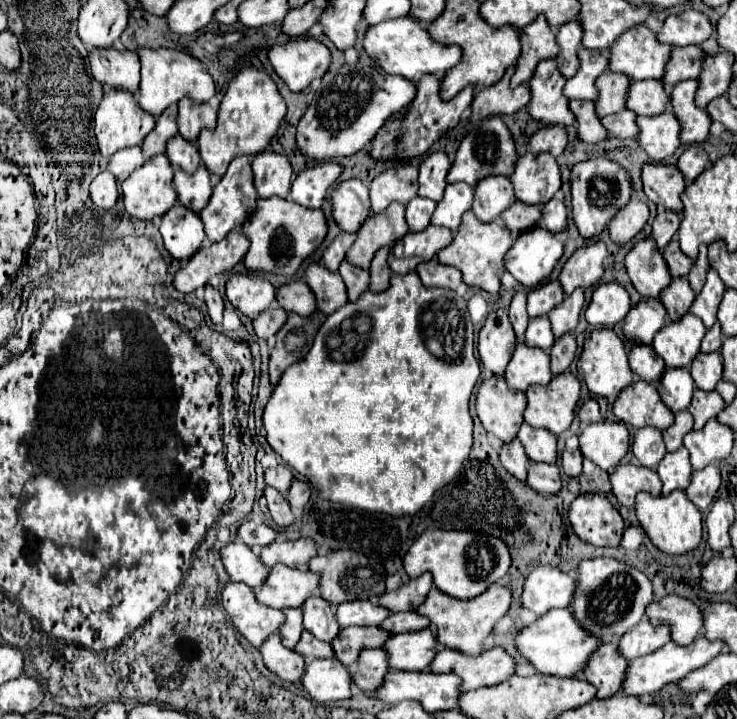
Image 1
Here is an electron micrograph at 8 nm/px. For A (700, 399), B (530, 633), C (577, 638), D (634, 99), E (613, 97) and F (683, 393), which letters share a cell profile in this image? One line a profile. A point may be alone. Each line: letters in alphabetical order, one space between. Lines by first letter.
A
B C
D
E
F

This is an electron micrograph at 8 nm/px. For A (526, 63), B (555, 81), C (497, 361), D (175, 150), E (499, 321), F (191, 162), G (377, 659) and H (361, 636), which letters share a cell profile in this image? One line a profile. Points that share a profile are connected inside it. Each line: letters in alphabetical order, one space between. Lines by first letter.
A
B
C E
D F
G
H

